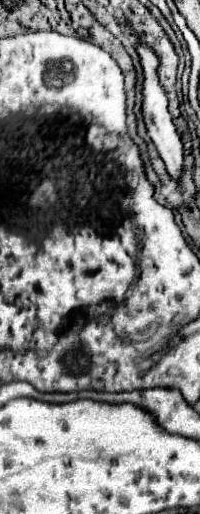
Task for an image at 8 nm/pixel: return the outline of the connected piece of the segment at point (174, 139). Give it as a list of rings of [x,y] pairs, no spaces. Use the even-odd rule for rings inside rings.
[[[121,24],[121,28],[125,30],[125,34],[129,36],[131,44],[135,46],[137,54],[139,54],[139,62],[141,62],[141,68],[143,68],[143,104],[141,104],[141,112],[143,112],[143,120],[147,124],[147,132],[153,140],[153,144],[157,146],[165,166],[167,166],[167,172],[171,178],[179,178],[181,176],[181,170],[183,170],[183,144],[181,144],[181,136],[177,134],[177,128],[173,124],[173,118],[167,110],[167,94],[163,94],[163,86],[157,78],[157,68],[159,68],[159,56],[155,54],[155,50],[149,48],[149,44],[143,44],[137,40],[133,28],[129,28],[129,24]]]

